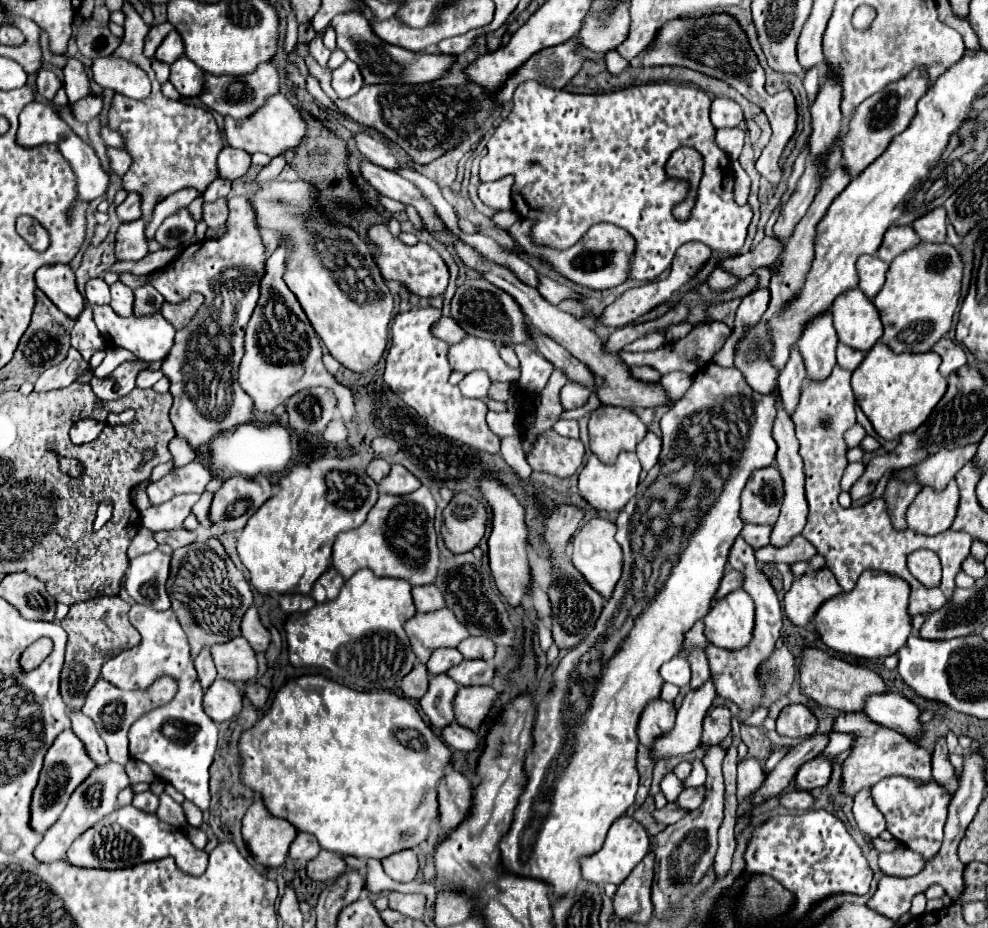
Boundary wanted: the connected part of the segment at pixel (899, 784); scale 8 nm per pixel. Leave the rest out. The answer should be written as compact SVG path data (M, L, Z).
M888 776L872 788L872 798L886 818L886 828L906 848L920 852L926 862L940 852L942 828L946 824L948 804L952 802L952 794L946 792L942 784L936 780L930 780L930 784L920 784L920 780L908 780L908 776Z

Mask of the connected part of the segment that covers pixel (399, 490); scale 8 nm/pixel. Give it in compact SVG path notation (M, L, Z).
M394 464L390 474L378 482L378 492L380 494L410 494L420 488L420 482L400 464Z

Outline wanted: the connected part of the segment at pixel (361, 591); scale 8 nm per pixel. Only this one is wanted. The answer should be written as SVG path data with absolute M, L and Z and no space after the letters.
M358 570L344 582L336 600L288 616L284 630L290 664L322 668L336 682L360 692L396 690L416 662L404 632L404 622L416 614L410 590L412 586L406 580L380 578L370 570Z

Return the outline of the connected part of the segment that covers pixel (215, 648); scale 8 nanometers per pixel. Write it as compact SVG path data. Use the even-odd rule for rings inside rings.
M242 636L228 640L228 644L212 644L212 658L220 678L230 682L250 682L256 676L254 650Z

